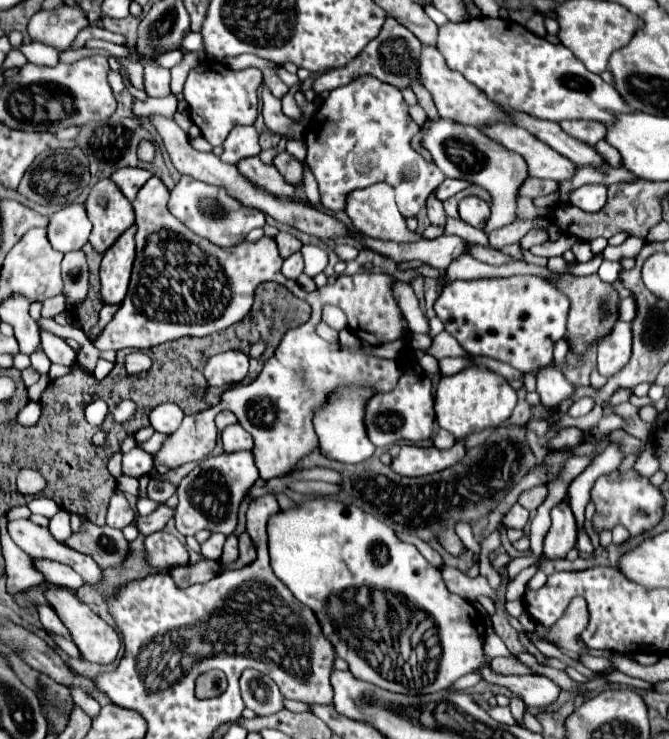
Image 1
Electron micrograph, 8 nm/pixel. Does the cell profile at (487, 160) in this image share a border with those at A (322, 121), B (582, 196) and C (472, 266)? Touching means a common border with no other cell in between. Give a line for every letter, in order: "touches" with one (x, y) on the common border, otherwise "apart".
A: touches (439, 168)
B: apart
C: apart

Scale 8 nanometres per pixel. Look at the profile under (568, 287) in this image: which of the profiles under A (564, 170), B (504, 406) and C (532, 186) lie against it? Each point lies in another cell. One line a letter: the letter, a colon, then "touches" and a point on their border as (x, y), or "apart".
A: apart
B: apart
C: apart

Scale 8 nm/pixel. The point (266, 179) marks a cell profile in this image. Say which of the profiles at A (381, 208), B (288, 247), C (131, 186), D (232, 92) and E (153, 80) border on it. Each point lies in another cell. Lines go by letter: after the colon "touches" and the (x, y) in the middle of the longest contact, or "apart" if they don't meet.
A: apart
B: apart
C: apart
D: apart
E: apart

